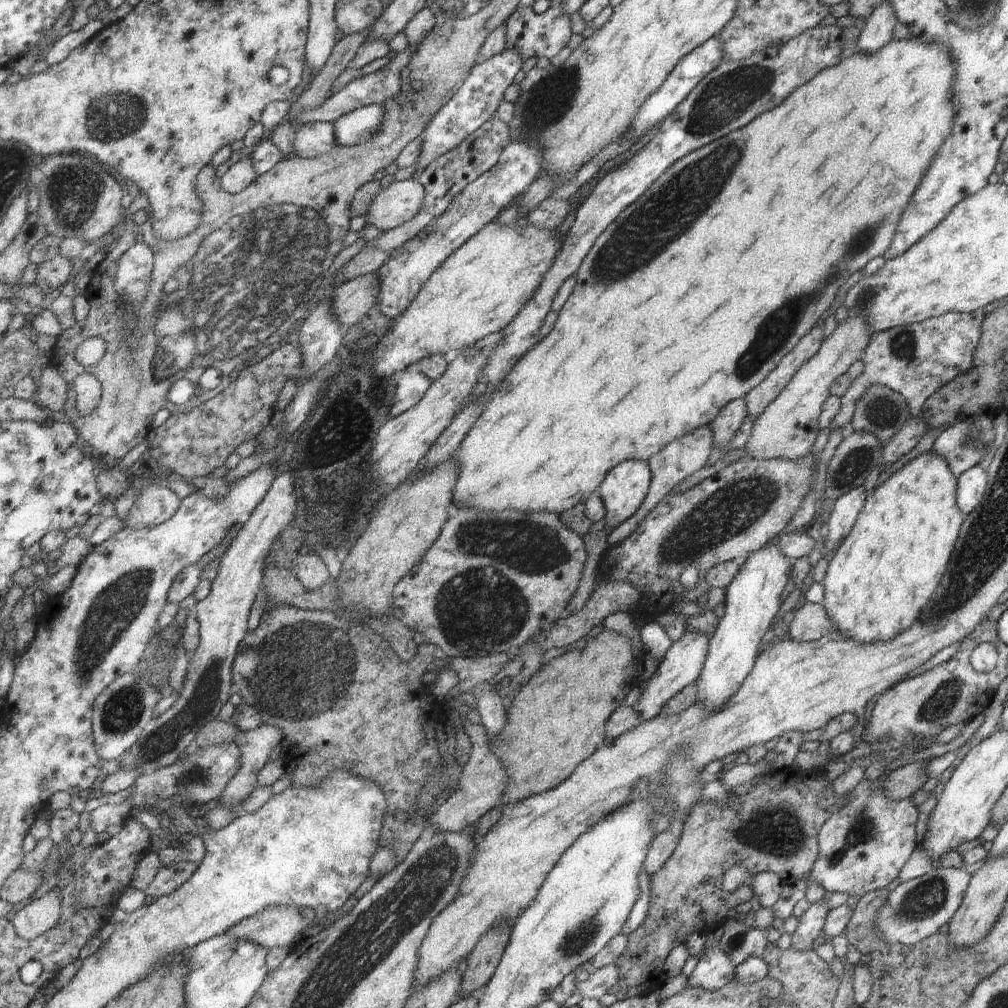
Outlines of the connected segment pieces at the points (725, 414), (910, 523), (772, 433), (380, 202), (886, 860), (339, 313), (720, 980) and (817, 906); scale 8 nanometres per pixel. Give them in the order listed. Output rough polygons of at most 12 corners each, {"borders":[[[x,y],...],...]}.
{"borders":[[[743,398],[729,402],[710,424],[713,446],[732,450],[747,416]],[[932,452],[865,500],[821,582],[857,645],[910,628],[960,534]],[[848,317],[754,421],[755,459],[809,454],[830,386],[869,343]],[[415,177],[373,198],[366,222],[383,231],[418,216],[426,187]],[[862,779],[808,880],[862,898],[921,844],[917,806]],[[379,274],[344,283],[333,312],[346,328],[380,302]],[[717,942],[699,959],[688,986],[718,990],[735,968]],[[824,899],[808,907],[791,934],[792,950],[814,948],[825,923]]]}

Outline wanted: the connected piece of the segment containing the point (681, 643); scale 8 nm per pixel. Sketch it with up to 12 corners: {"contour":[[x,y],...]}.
{"contour":[[682,630],[634,706],[644,721],[701,676],[710,640]]}

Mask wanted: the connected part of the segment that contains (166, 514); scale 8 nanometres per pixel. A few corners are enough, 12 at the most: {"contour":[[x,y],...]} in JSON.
{"contour":[[146,486],[126,526],[160,526],[183,501],[170,488]]}

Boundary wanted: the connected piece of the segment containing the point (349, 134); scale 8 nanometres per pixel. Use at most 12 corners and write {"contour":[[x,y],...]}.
{"contour":[[386,104],[368,105],[334,124],[340,146],[361,145],[382,130]]}

